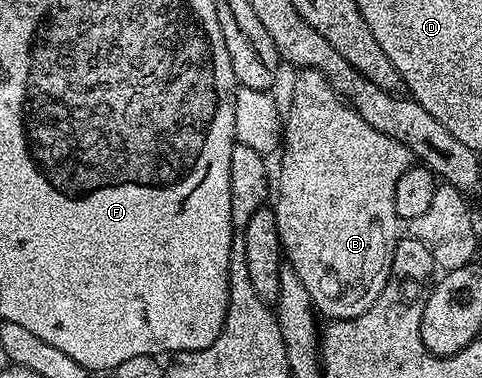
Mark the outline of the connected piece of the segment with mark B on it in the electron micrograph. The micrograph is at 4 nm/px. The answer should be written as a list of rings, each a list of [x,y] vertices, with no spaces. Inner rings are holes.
[[[304,68],[297,75],[298,77],[294,80],[294,93],[290,96],[290,113],[287,111],[284,116],[284,139],[280,145],[282,169],[276,172],[278,204],[273,205],[284,260],[292,270],[296,270],[296,274],[300,274],[300,282],[304,282],[304,287],[308,289],[315,309],[323,317],[326,315],[326,318],[330,320],[356,318],[360,314],[364,314],[364,310],[368,310],[372,306],[372,302],[376,302],[376,298],[380,298],[380,294],[390,277],[392,254],[400,239],[400,231],[398,232],[400,221],[394,205],[396,182],[400,182],[400,174],[404,174],[404,170],[411,168],[412,157],[410,151],[403,144],[388,138],[388,134],[380,134],[380,130],[372,130],[372,126],[368,126],[368,122],[364,122],[364,118],[360,118],[360,114],[356,114],[354,108],[351,108],[341,96],[335,94],[332,86],[319,72],[311,68]]]

